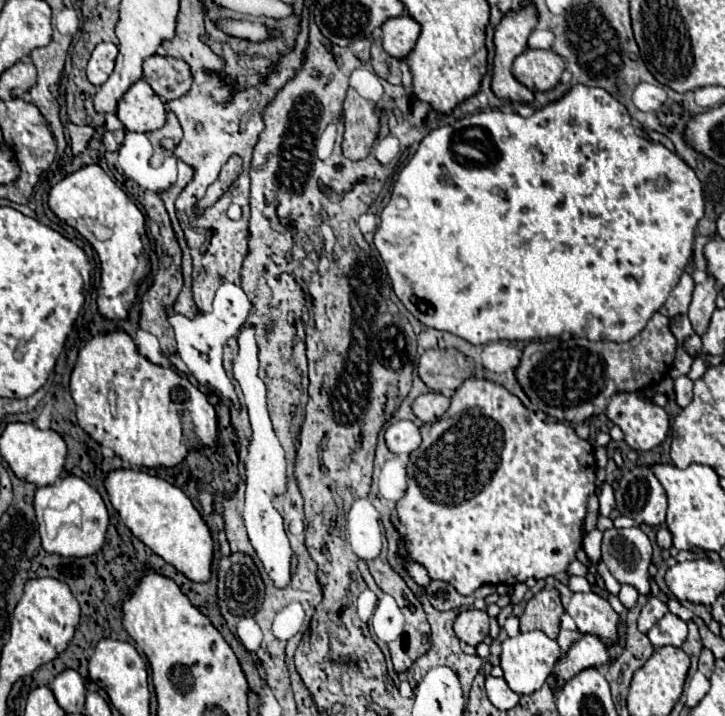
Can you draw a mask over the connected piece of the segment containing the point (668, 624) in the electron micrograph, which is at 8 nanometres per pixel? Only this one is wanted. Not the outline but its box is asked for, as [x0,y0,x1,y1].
[648,612,688,648]

